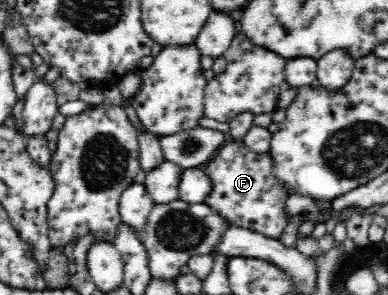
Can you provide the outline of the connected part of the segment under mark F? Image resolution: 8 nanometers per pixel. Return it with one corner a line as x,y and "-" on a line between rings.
231,142
219,149
203,169
212,185
205,203
219,211
232,225
257,231
274,239
278,238
287,225
285,218
287,196
272,174
268,153
255,154
243,142

